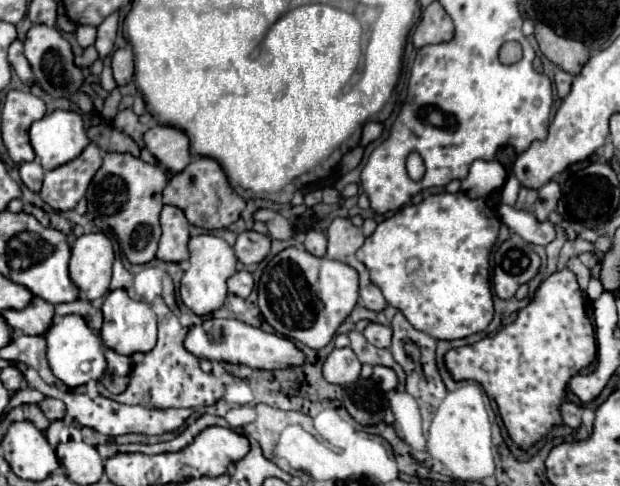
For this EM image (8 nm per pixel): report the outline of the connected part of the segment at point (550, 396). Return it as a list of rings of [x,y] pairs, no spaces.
[[[568,268],[548,276],[538,286],[534,300],[494,338],[484,338],[472,346],[452,348],[444,356],[446,370],[456,382],[478,382],[486,396],[498,404],[508,436],[522,450],[532,448],[552,428],[564,424],[560,406],[566,402],[568,380],[594,360],[594,328],[586,314],[576,274]]]

